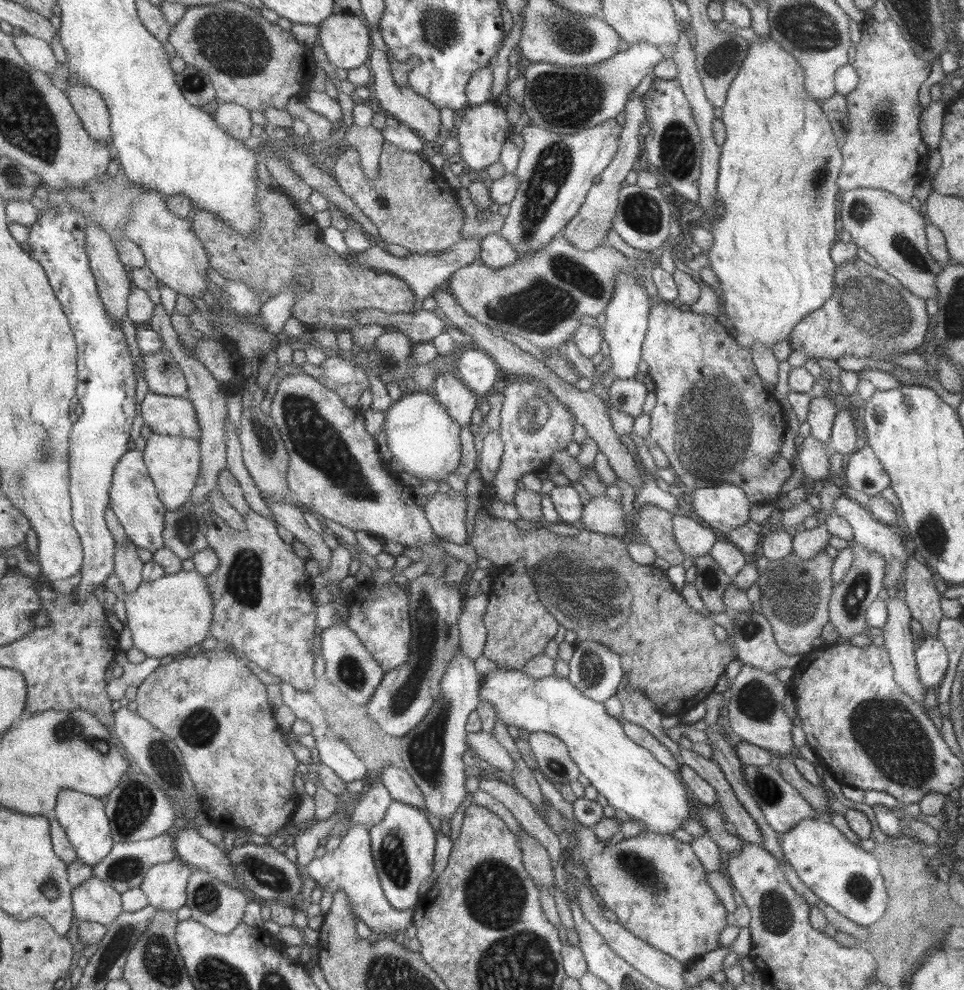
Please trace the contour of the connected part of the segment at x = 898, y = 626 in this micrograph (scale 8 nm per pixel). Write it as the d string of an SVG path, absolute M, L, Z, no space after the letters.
M888 597L884 601L887 604L888 618L882 628L882 636L893 664L895 681L914 702L924 708L926 691L917 671L914 648L916 634L910 630L910 609L905 601L898 597Z

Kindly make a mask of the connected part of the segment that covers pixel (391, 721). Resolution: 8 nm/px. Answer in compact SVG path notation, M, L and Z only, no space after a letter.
M427 571L418 579L407 582L405 587L411 620L409 657L402 666L385 671L365 706L370 718L383 731L398 737L408 734L440 698L442 675L458 650L460 637L457 620L463 607L458 589L448 585L444 577L434 578Z

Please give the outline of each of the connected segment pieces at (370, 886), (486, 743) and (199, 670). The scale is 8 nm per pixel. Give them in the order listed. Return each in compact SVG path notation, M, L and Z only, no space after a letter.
M353 824L341 843L322 857L314 857L306 866L299 866L299 873L304 879L311 876L320 884L319 888L335 893L343 890L350 899L350 911L354 918L358 917L370 930L381 936L402 938L409 927L413 926L414 908L410 910L394 910L384 894L375 862L371 853L369 830L363 824Z
M482 731L467 733L466 740L467 748L494 768L508 774L515 771L514 759L492 733Z
M229 647L202 651L192 657L179 656L156 670L137 686L136 714L142 716L181 750L188 774L196 784L202 812L223 831L247 828L262 836L284 831L300 802L294 788L299 761L282 740L278 722L268 703L265 684L247 667L247 659Z

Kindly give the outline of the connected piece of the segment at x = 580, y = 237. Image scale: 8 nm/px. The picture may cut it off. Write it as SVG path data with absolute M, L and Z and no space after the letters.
M632 94L633 98L625 104L626 123L622 127L619 138L619 147L613 156L612 162L601 172L600 180L590 187L585 201L576 213L576 216L564 227L562 236L578 250L595 250L597 246L607 243L606 233L612 230L612 222L619 203L619 192L622 182L626 180L628 172L636 165L642 163L642 151L640 150L640 128L646 120L643 98Z

